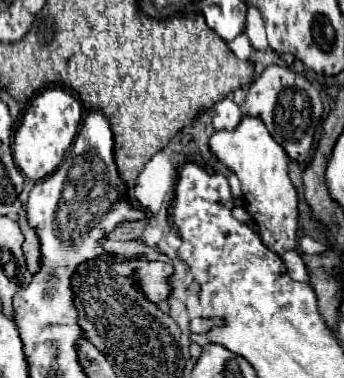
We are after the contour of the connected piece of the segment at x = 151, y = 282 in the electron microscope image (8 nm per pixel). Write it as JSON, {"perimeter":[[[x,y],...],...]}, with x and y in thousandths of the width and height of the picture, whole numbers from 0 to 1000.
{"perimeter":[[[360,693],[360,698],[326,698],[326,709],[343,725],[378,725],[395,720],[407,730],[407,767],[419,767],[424,788],[477,810],[483,783],[494,778],[488,762],[488,730],[500,725],[500,704],[483,693]]]}

